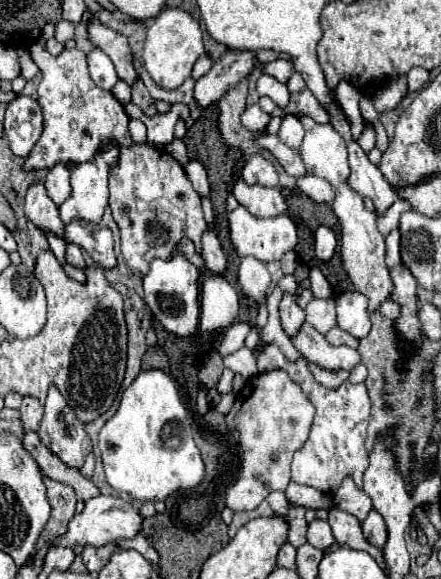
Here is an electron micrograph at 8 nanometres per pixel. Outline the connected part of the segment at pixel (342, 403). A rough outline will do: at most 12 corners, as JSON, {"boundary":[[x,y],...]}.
{"boundary":[[274,343],[258,371],[288,371],[316,407],[292,481],[334,493],[360,487],[370,397],[364,383],[326,389],[304,357]]}

